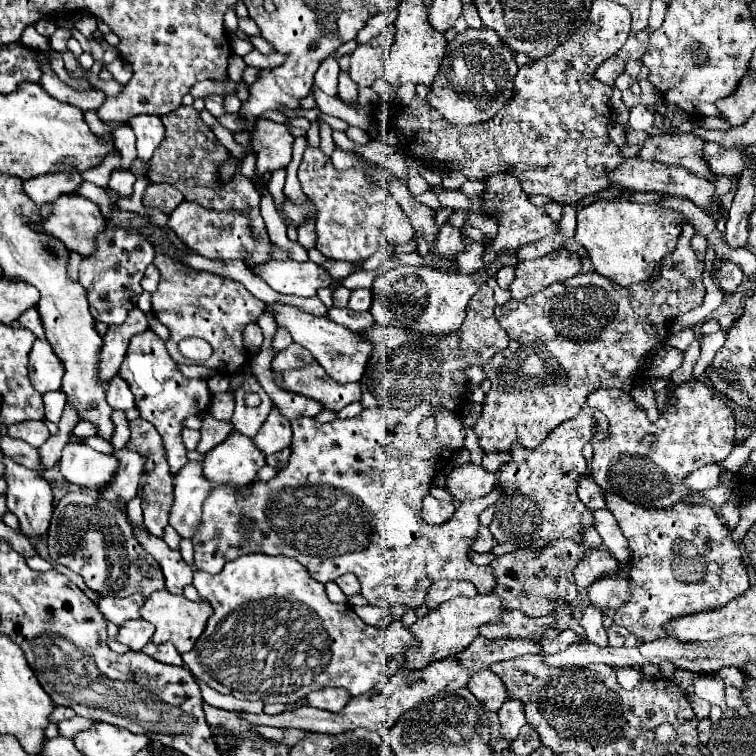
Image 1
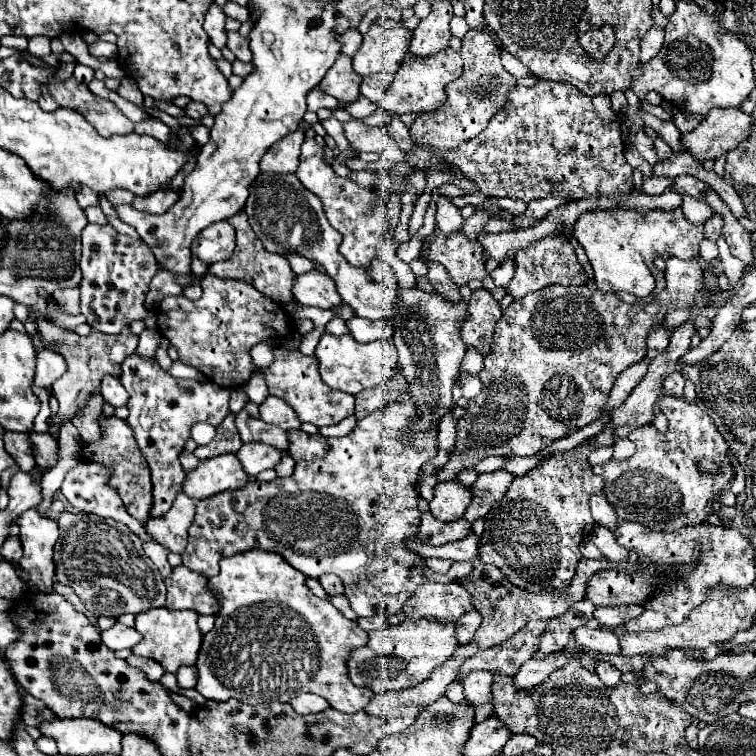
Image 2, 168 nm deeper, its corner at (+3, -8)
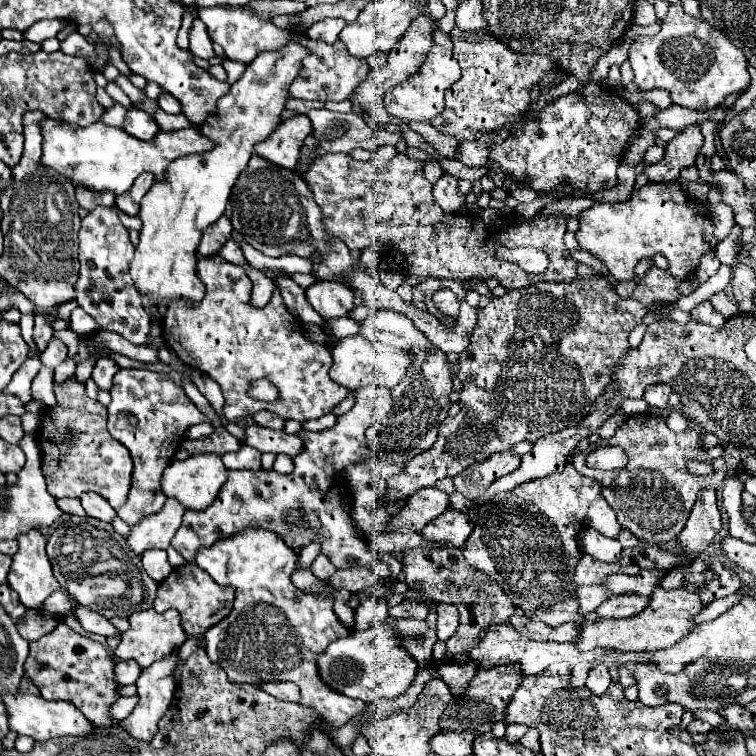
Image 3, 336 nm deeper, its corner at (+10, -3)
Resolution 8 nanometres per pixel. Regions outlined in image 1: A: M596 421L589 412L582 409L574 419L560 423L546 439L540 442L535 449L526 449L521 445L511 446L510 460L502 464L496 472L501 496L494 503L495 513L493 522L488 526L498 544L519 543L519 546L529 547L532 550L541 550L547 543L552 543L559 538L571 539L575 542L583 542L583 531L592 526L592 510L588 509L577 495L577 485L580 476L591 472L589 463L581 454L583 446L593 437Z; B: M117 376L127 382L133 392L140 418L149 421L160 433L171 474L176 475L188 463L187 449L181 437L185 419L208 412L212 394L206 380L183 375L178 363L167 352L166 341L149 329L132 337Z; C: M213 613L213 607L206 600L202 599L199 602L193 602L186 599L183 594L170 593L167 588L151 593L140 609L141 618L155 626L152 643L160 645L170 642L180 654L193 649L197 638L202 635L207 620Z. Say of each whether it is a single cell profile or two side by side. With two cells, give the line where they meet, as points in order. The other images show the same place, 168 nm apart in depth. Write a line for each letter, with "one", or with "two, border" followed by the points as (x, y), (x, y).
A: one
B: one
C: one

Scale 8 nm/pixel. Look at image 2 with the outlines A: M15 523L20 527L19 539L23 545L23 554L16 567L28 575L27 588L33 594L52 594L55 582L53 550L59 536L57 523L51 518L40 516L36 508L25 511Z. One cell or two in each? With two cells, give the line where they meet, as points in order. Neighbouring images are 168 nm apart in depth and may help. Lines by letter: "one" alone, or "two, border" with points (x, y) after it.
A: one

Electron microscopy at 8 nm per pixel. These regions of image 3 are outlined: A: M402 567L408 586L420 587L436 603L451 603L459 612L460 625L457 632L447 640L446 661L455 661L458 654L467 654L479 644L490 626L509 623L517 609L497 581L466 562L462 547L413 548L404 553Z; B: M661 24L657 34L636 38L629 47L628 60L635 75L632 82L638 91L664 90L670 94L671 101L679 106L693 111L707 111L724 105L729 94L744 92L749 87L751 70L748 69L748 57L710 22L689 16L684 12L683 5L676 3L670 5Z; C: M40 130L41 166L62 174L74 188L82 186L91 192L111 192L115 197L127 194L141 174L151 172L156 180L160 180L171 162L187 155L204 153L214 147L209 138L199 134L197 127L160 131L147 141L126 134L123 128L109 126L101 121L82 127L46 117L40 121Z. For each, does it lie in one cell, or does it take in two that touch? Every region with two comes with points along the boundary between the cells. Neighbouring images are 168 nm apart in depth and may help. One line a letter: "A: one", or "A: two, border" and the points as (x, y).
A: one
B: one
C: one

